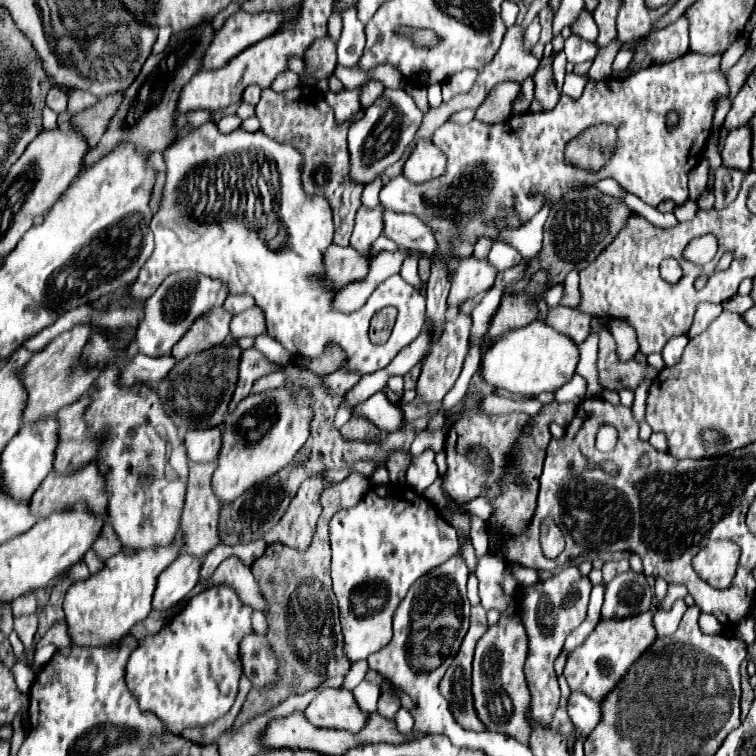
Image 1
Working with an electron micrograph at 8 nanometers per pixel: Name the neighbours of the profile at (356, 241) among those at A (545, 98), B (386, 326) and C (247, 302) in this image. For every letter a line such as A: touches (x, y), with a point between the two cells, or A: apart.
A: apart
B: apart
C: apart

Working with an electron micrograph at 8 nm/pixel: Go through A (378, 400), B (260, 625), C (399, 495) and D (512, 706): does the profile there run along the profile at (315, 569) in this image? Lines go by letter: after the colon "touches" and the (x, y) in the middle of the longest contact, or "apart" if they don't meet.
A: apart
B: touches (266, 623)
C: touches (331, 577)
D: apart

